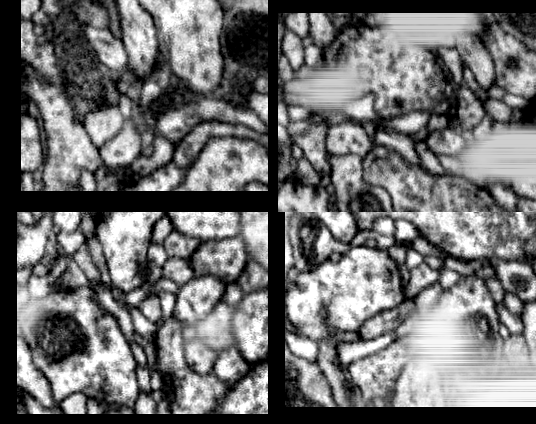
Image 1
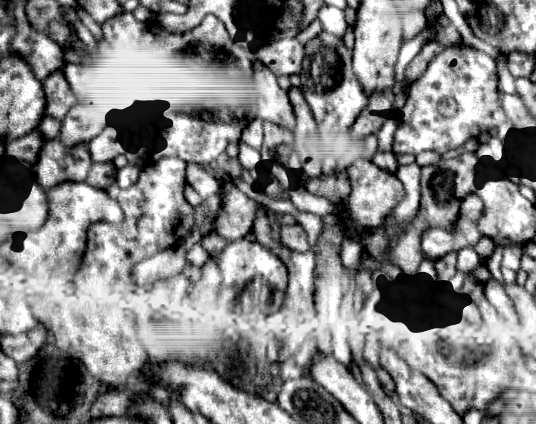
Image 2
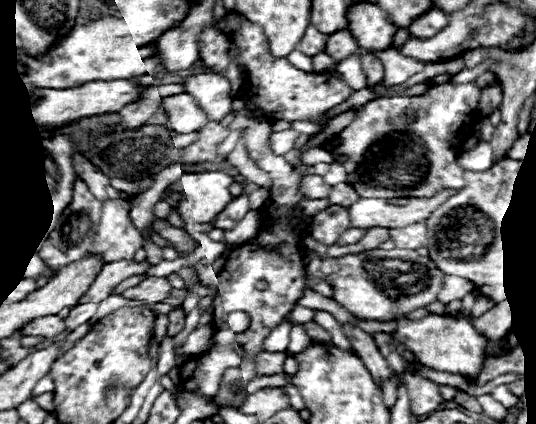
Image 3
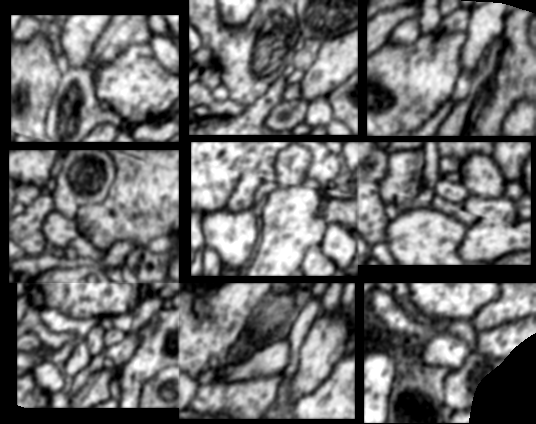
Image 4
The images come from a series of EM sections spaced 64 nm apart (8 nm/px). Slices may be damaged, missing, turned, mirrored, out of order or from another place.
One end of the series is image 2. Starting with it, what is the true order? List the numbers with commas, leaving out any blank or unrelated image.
2, 3, 1, 4

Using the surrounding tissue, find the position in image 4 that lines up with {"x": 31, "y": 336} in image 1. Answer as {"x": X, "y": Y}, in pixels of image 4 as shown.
{"x": 343, "y": 87}

